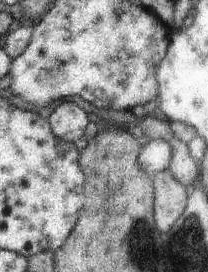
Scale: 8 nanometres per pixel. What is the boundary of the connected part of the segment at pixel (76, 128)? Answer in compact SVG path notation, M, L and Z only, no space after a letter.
M63 102L47 118L58 140L74 143L84 136L84 128L88 124L88 116L74 102Z

